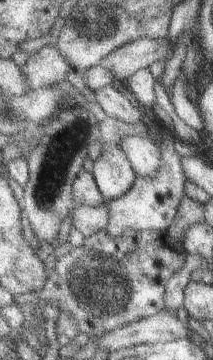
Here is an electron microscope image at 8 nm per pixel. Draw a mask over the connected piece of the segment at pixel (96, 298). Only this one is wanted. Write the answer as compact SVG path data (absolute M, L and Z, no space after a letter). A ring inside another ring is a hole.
M144 229L143 231L127 231L122 237L112 238L107 230L101 230L92 236L85 237L83 245L70 248L70 252L60 257L55 263L55 270L47 280L47 286L36 293L36 301L32 301L24 309L25 320L33 328L37 336L46 328L46 304L54 301L57 304L58 316L63 310L78 324L77 332L85 332L90 338L97 338L126 326L140 319L147 319L163 310L167 286L171 278L187 264L187 250L182 241L174 240L167 231Z

